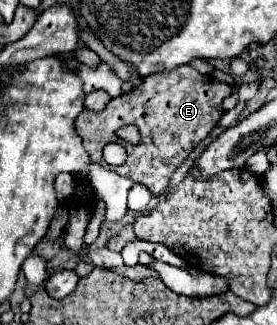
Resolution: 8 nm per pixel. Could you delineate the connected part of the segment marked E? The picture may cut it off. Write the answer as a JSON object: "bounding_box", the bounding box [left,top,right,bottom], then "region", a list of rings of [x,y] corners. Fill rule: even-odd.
{"bounding_box":[75,64,229,196],"region":[[[183,64],[173,70],[145,76],[141,84],[131,92],[111,98],[101,112],[89,108],[83,110],[75,122],[75,128],[83,140],[83,146],[91,162],[97,162],[107,170],[115,170],[121,176],[139,180],[153,192],[153,196],[161,196],[169,188],[171,174],[181,166],[187,154],[199,142],[203,142],[209,136],[209,132],[217,126],[217,122],[223,116],[221,102],[229,94],[229,84],[217,80],[211,74],[199,74],[189,64]],[[125,124],[135,124],[139,128],[139,146],[121,142],[121,138],[115,134]],[[109,142],[119,142],[125,146],[127,162],[123,166],[113,168],[103,160],[103,148]]]}

